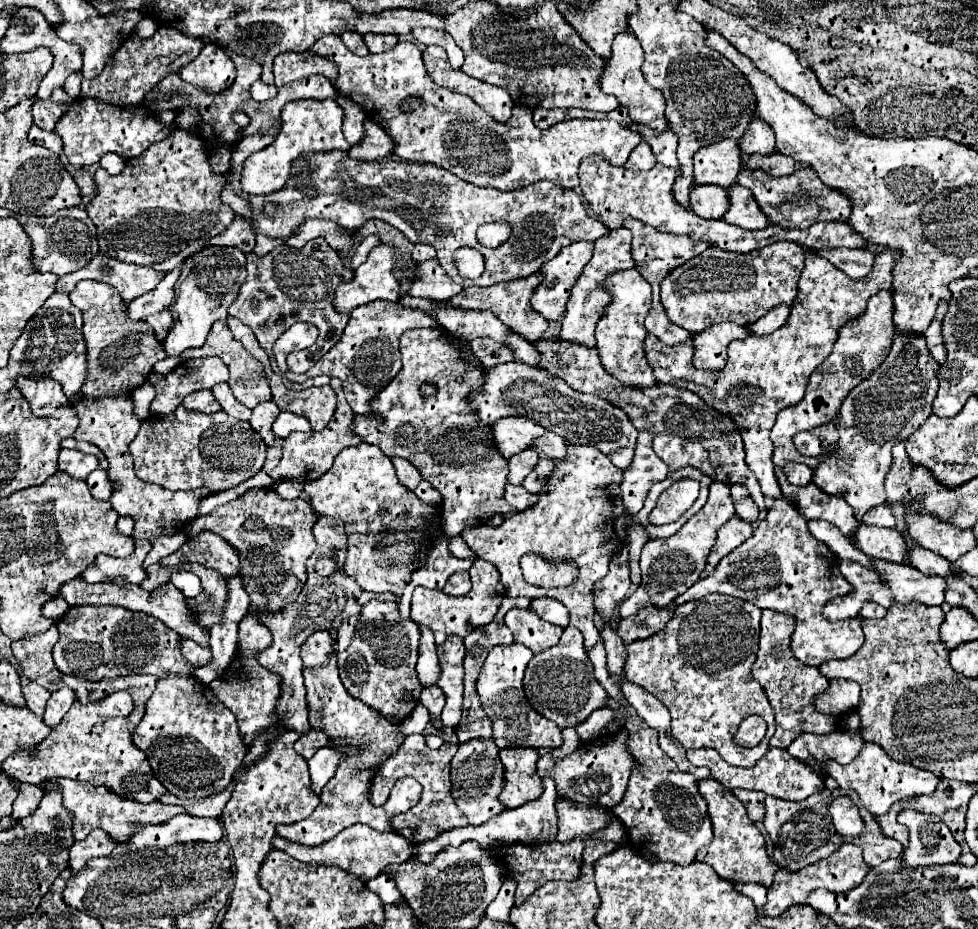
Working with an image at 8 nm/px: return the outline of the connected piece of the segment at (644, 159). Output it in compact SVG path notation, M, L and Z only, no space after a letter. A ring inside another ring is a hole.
M640 142L634 152L630 152L624 168L632 170L632 172L648 171L656 164L654 154L650 152L650 146L646 142Z

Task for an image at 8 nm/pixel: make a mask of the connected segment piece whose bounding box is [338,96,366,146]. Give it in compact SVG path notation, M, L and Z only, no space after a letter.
M344 96L338 98L338 104L346 110L346 124L344 124L344 136L350 142L350 146L362 142L364 138L364 118L366 114L362 112L362 108L358 108L358 104L354 104L352 100L346 100Z

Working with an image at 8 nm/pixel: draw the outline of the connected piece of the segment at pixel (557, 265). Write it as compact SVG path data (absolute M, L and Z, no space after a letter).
M576 242L576 244L570 244L566 248L562 248L562 252L558 252L558 256L554 256L552 260L548 260L540 270L538 274L542 276L542 282L534 288L534 294L530 298L530 304L536 312L540 312L546 320L560 320L564 310L566 310L566 302L568 302L568 296L570 296L570 290L572 286L576 284L576 280L580 278L580 274L584 272L584 266L590 262L590 256L592 256L592 250L594 246L592 244L586 244L586 242Z

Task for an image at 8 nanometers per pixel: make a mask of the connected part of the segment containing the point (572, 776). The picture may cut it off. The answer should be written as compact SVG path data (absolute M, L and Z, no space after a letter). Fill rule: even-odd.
M622 728L616 734L608 734L608 736L600 736L596 740L584 742L582 746L578 746L578 750L574 750L570 756L566 756L558 764L554 764L552 758L548 754L544 754L538 760L538 776L552 778L556 782L558 794L562 794L574 802L600 804L604 808L614 808L616 804L620 804L620 800L626 792L628 778L636 768L634 756L628 752L628 736L630 736L630 732L626 728Z

